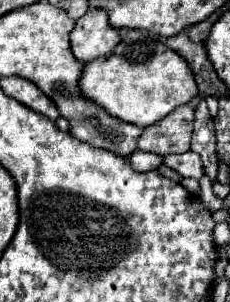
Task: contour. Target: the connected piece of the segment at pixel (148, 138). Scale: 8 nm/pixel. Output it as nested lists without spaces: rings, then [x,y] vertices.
[[[196,101],[180,105],[158,123],[146,127],[144,133],[138,137],[138,151],[150,151],[156,155],[188,151],[192,137],[194,105]]]

